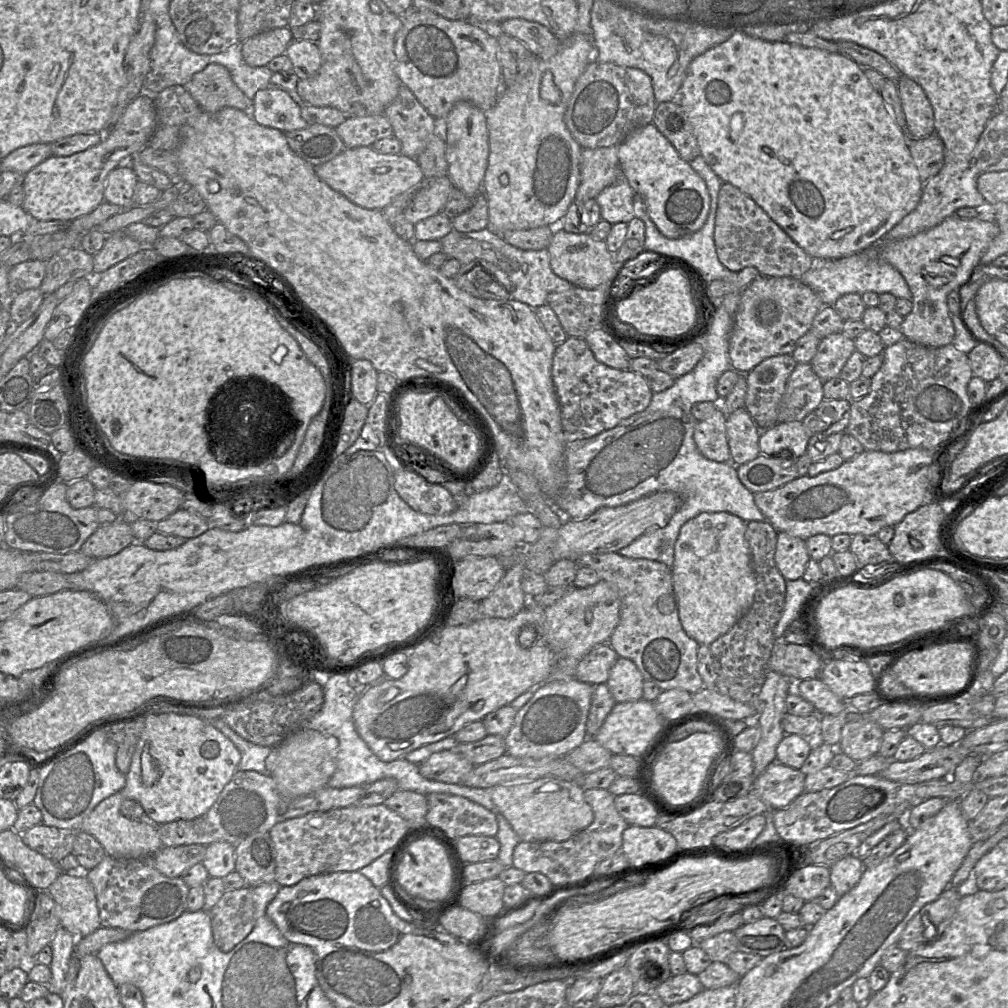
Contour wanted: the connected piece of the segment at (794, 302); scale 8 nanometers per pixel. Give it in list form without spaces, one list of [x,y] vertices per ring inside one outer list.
[[[759,275],[741,293],[729,338],[731,368],[746,374],[766,358],[792,355],[798,340],[811,330],[814,317],[823,307],[819,295],[799,278]]]

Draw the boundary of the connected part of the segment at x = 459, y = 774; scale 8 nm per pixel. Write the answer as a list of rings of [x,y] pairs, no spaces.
[[[452,750],[433,753],[421,764],[419,771],[428,780],[461,784],[474,765],[462,754]]]

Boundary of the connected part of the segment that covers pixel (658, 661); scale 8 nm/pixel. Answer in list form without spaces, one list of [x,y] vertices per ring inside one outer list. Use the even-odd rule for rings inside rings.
[[[588,553],[574,559],[579,565],[596,571],[600,580],[614,587],[620,600],[620,620],[609,639],[609,645],[619,657],[632,660],[644,681],[654,682],[661,690],[683,689],[694,694],[704,687],[698,673],[698,648],[696,640],[687,635],[678,615],[677,599],[672,582],[672,570],[664,563],[649,559],[631,559],[615,553]]]

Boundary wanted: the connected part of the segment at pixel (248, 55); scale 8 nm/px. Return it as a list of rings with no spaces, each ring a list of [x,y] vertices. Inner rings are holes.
[[[288,27],[269,30],[243,41],[242,56],[249,66],[267,66],[273,58],[286,54],[293,41],[292,29]]]

